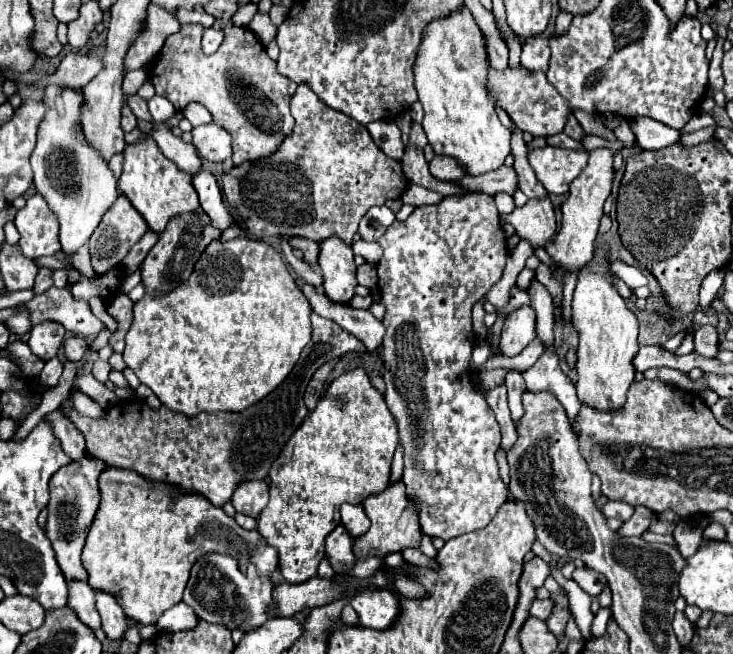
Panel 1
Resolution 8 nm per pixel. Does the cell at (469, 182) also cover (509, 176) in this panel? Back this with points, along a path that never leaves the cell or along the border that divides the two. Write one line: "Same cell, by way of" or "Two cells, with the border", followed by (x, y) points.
Same cell, by way of (506, 174)

